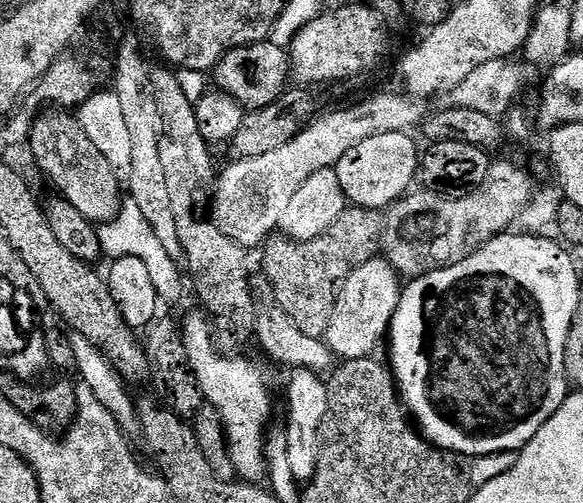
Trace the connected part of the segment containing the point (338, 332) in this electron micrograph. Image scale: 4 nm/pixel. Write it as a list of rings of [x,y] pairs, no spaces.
[[[376,256],[358,266],[339,289],[337,304],[329,320],[325,341],[332,355],[339,360],[372,357],[379,341],[388,337],[400,293],[401,275],[387,263],[386,258]]]

